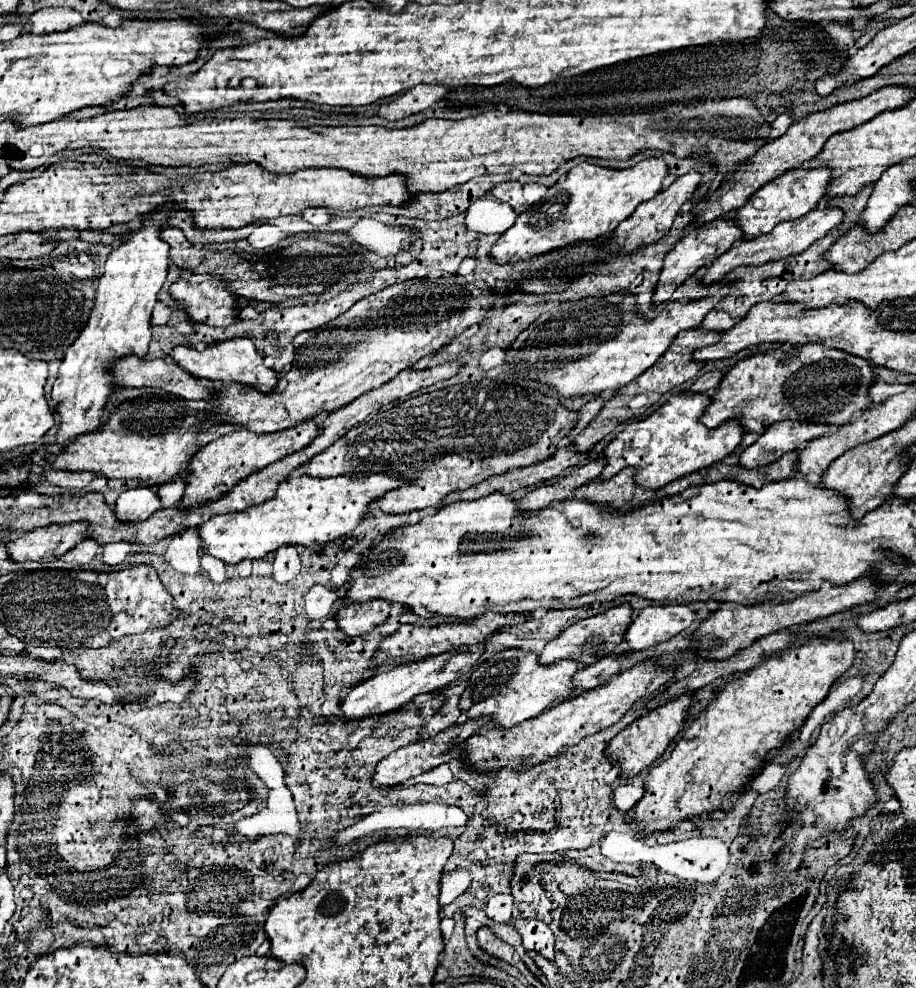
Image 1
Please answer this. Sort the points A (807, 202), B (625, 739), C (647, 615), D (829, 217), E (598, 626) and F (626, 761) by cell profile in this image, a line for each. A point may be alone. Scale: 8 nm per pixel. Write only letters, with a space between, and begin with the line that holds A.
A
B F
C
D
E

